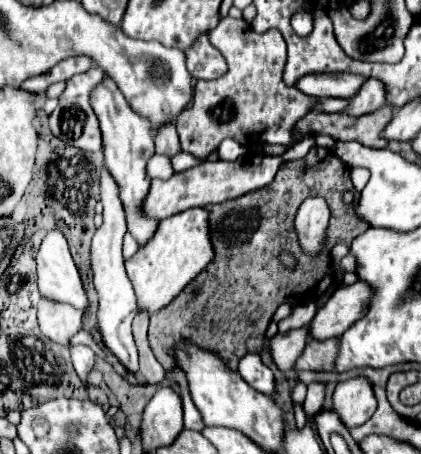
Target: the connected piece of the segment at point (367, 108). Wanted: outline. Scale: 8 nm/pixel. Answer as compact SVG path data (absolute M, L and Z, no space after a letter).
M368 78L364 82L364 86L360 88L360 92L350 100L350 116L362 116L362 114L370 114L376 108L386 104L386 88L384 82L376 80L376 78Z

